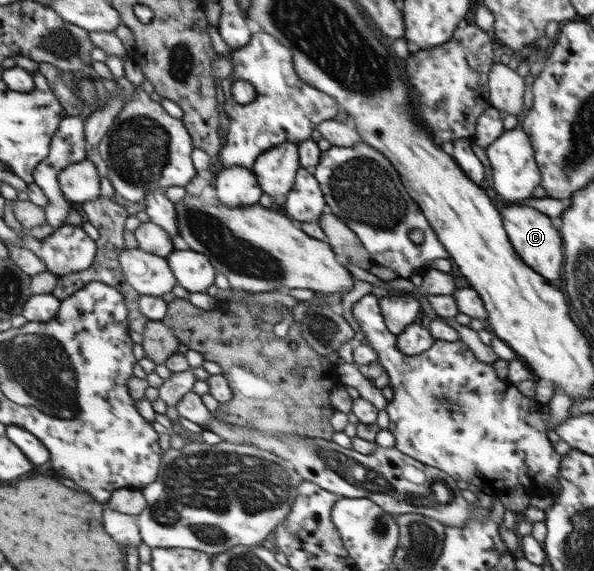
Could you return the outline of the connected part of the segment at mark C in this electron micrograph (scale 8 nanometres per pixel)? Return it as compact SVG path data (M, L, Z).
M512 202L512 206L510 203L506 203L501 212L507 236L523 263L531 269L535 269L546 280L558 278L560 268L562 268L562 240L560 240L560 234L554 225L555 222L552 222L551 219L548 220L549 217L545 214L536 212L536 209L520 206L514 202Z

